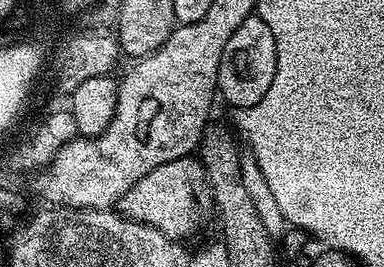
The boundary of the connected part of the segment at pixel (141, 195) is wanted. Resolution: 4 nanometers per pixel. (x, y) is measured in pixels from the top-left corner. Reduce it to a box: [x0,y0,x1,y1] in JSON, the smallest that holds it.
[118,155,214,241]

